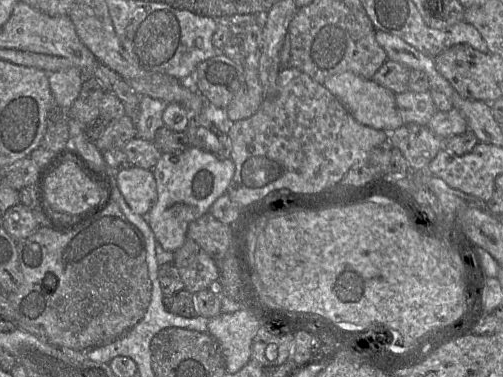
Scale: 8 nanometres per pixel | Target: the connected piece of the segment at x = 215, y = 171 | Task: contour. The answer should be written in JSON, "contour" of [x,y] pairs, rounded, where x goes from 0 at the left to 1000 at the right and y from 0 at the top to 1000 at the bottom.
{"contour":[[[378,387],[360,403],[322,406],[302,456],[312,528],[290,568],[290,584],[322,658],[346,668],[366,647],[376,592],[416,562],[421,538],[449,512],[467,435],[457,419],[435,422]]]}

